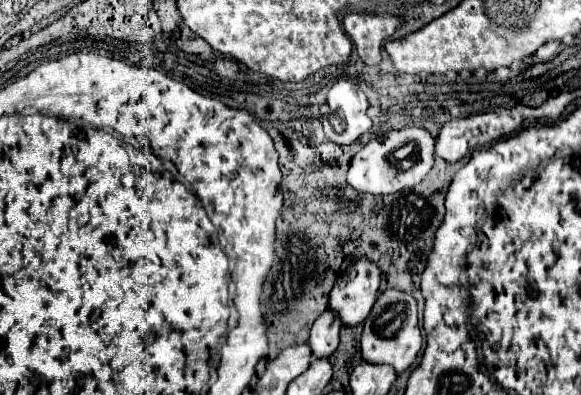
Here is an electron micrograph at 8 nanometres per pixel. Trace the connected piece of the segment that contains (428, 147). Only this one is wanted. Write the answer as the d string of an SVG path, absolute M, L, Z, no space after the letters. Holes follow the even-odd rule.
M407 127L401 131L389 131L385 139L369 141L353 159L347 173L347 181L351 187L363 193L389 195L403 189L415 187L433 167L435 163L435 139L429 131L419 127ZM405 153L405 159L399 159Z

